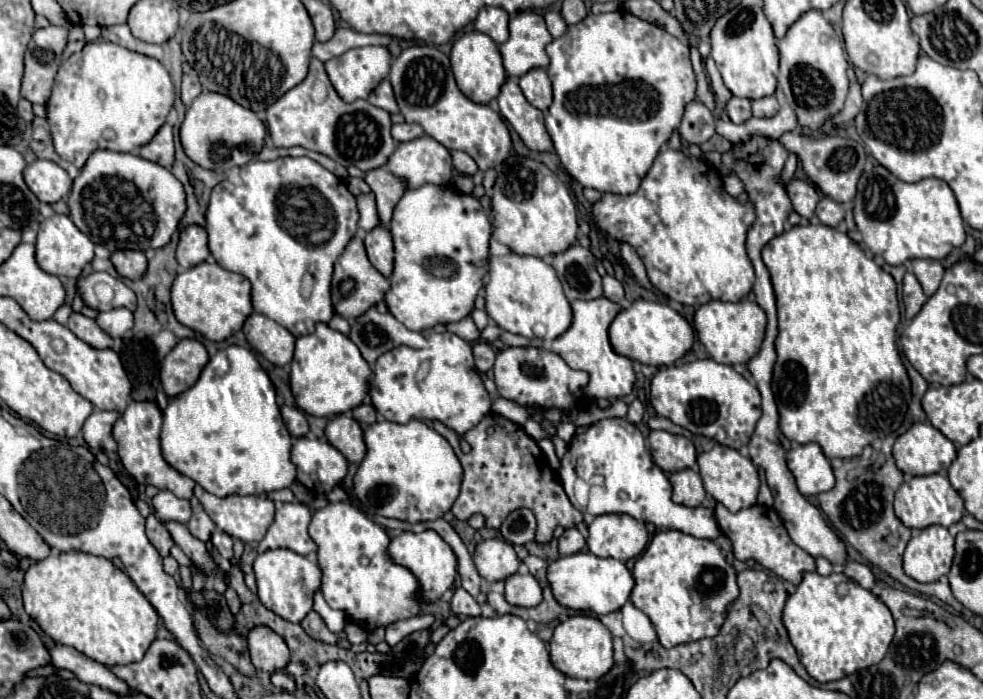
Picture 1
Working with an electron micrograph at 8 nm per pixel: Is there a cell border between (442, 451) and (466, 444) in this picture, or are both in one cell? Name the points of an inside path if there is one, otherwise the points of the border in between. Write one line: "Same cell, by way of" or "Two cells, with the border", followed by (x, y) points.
Two cells, with the border (433, 428), (448, 440), (463, 468), (461, 490), (451, 510)

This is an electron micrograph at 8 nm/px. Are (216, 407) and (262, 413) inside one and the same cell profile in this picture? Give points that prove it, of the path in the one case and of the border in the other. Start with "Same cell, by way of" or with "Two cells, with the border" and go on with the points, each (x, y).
Same cell, by way of (239, 418)

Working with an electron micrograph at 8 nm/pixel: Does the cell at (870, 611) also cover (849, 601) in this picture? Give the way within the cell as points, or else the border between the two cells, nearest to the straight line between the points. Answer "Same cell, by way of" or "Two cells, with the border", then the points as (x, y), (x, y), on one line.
Same cell, by way of (854, 612)

